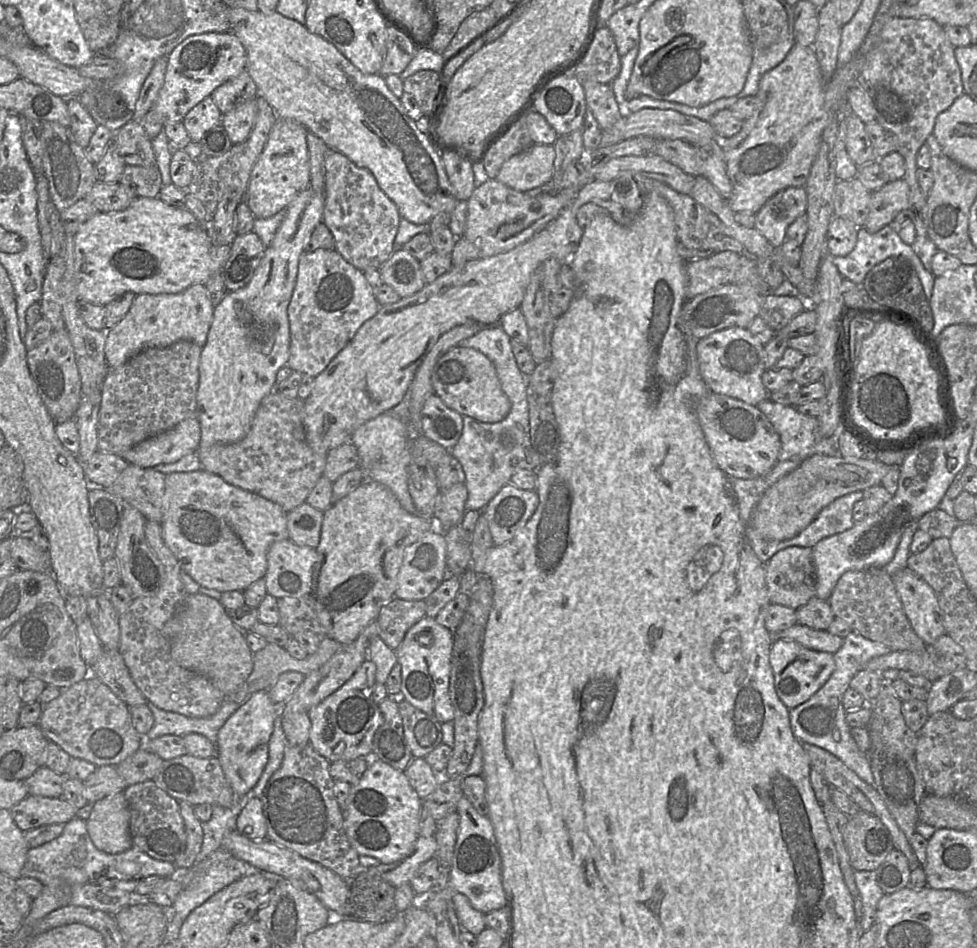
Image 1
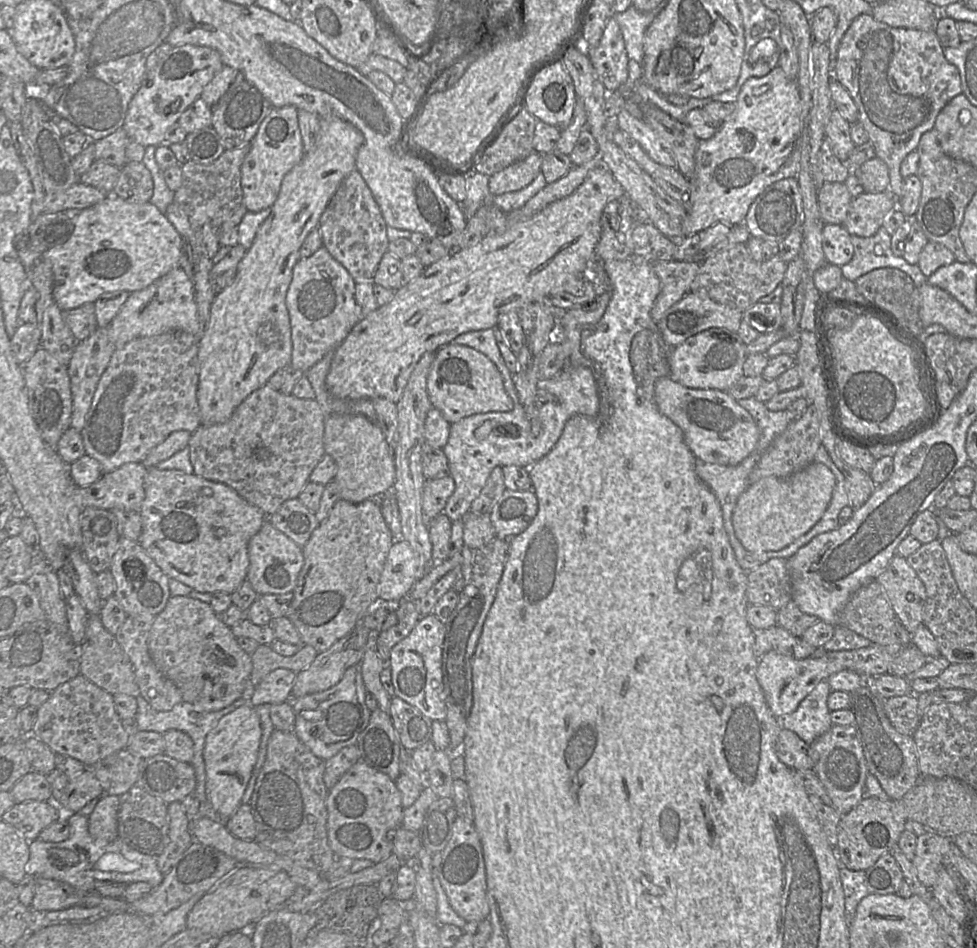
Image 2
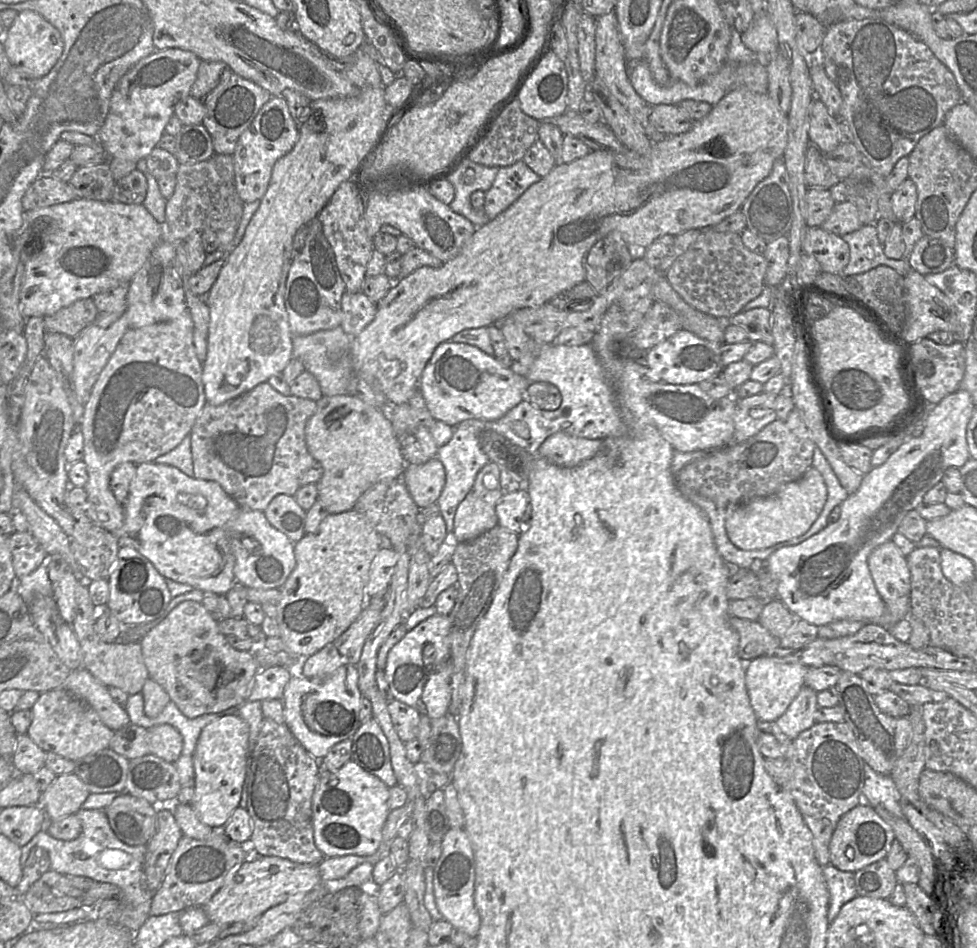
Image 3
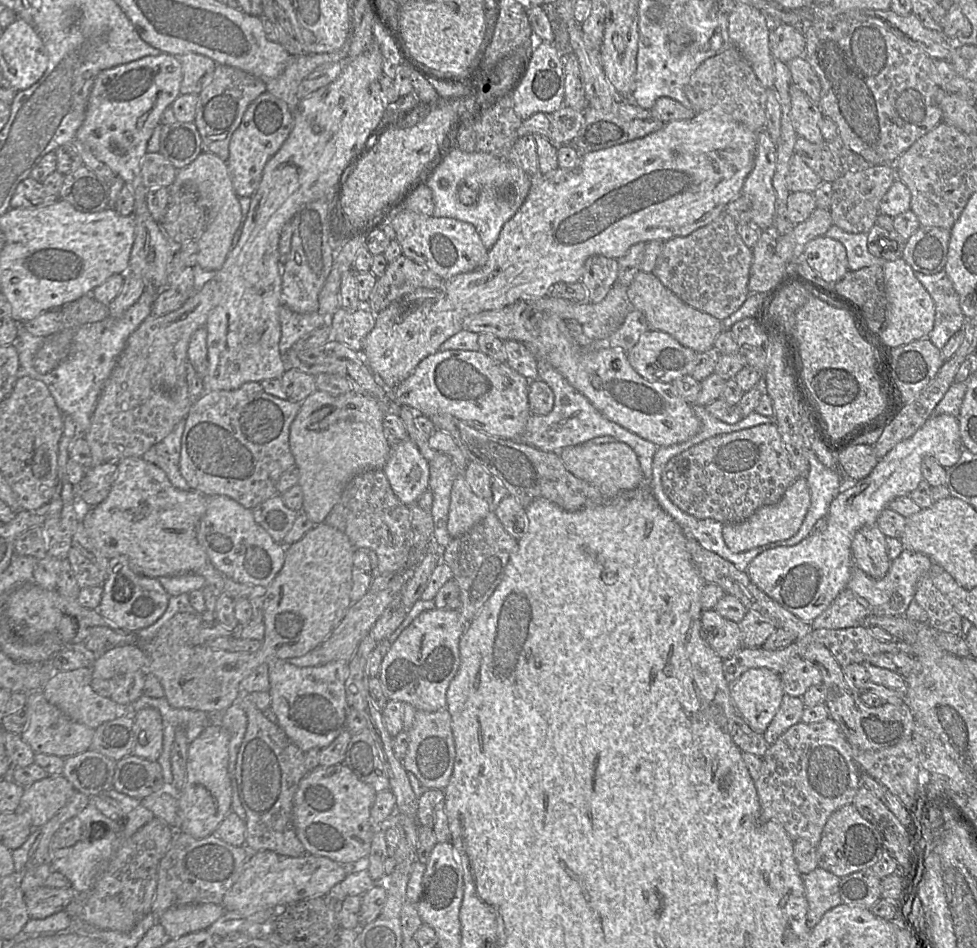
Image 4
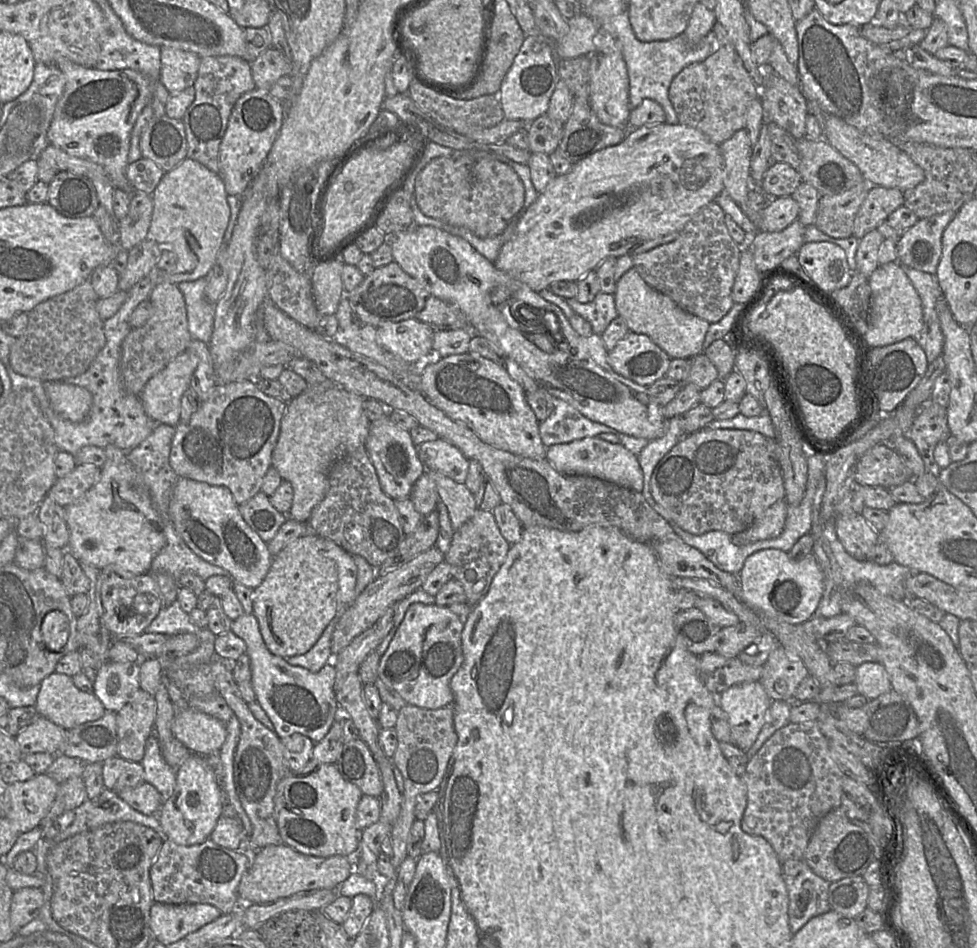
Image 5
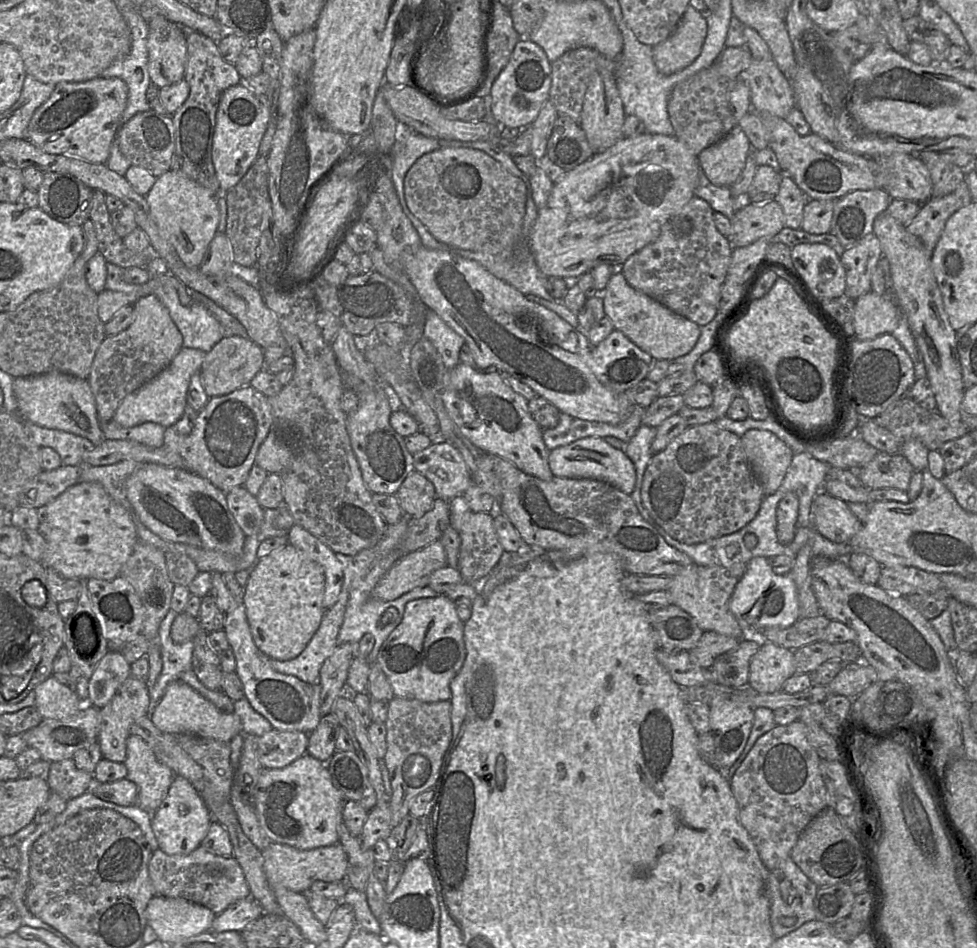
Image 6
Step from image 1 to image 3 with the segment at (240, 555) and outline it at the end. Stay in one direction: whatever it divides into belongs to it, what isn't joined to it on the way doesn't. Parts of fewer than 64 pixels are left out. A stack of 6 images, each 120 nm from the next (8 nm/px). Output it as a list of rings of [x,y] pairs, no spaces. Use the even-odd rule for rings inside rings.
[[[156,462],[136,465],[136,474],[129,487],[124,507],[123,525],[112,531],[118,546],[132,547],[147,558],[166,579],[191,585],[202,592],[225,595],[237,582],[234,576],[235,557],[227,537],[227,524],[241,507],[214,481],[189,477],[174,466]]]

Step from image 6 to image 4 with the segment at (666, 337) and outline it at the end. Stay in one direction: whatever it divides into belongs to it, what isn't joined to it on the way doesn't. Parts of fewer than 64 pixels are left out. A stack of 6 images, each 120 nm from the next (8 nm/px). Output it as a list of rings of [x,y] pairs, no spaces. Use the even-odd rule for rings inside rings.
[[[637,273],[627,288],[627,295],[632,308],[645,315],[651,329],[668,333],[680,344],[696,352],[704,352],[713,347],[716,337],[723,330],[721,320],[685,303],[653,273]]]

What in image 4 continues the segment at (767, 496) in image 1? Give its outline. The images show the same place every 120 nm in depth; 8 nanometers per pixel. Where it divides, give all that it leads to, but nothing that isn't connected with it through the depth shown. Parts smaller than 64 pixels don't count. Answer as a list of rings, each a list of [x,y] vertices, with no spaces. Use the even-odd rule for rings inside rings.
[[[799,477],[787,488],[782,498],[776,504],[758,508],[743,522],[723,524],[723,539],[729,549],[735,553],[787,540],[798,532],[807,514],[810,502],[811,496],[807,478]]]

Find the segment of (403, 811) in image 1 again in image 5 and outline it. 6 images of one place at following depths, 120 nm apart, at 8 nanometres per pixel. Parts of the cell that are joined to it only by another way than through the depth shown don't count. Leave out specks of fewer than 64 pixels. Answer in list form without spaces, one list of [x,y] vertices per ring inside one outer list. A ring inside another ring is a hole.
[[[311,760],[301,772],[280,781],[274,797],[274,813],[283,844],[302,854],[316,857],[348,857],[361,844],[356,813],[363,794],[345,780],[335,764]]]

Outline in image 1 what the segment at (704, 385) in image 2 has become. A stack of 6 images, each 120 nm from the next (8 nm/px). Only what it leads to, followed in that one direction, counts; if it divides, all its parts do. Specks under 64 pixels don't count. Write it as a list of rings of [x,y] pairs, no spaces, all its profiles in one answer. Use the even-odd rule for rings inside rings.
[[[730,327],[698,340],[699,371],[710,391],[756,406],[770,397],[762,383],[765,372],[764,345],[747,328]]]

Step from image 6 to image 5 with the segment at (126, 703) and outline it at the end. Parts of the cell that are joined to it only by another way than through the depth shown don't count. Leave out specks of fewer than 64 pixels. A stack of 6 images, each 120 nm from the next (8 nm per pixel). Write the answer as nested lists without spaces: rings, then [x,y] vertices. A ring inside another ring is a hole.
[[[142,689],[137,690],[116,713],[119,757],[140,763],[144,757],[146,741],[153,733],[155,716],[154,697]]]

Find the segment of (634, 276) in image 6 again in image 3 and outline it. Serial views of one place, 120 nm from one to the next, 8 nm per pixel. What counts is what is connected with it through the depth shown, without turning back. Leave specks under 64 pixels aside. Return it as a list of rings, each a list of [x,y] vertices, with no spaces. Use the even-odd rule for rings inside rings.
[[[709,228],[671,264],[664,276],[671,287],[695,309],[715,317],[732,317],[761,294],[765,287],[767,265],[763,255],[746,248],[739,234]]]

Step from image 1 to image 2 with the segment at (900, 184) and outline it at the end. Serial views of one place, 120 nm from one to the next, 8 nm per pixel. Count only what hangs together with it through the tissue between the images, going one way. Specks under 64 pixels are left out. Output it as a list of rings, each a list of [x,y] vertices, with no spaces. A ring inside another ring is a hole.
[[[890,191],[862,193],[853,197],[842,225],[850,233],[861,237],[873,236],[888,214],[897,208],[897,199]]]

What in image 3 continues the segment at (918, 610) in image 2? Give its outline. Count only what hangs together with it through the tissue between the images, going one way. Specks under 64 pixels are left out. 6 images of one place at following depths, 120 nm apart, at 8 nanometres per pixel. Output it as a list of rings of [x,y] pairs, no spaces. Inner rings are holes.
[[[888,541],[872,551],[868,567],[875,588],[886,604],[903,596],[910,596],[911,576],[906,556]]]

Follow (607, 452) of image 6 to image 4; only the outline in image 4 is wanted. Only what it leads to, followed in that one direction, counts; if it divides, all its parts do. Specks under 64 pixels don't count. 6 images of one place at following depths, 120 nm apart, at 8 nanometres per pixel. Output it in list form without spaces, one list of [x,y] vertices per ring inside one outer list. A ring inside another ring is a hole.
[[[623,442],[583,443],[553,452],[558,454],[570,473],[590,483],[609,498],[616,497],[620,492],[633,490],[644,483],[644,475],[637,455]]]

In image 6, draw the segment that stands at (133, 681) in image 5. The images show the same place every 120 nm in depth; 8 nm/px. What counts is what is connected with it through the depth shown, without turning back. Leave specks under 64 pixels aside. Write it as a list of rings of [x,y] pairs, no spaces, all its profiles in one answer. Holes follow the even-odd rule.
[[[110,649],[89,680],[88,704],[98,709],[106,706],[122,683],[131,676],[131,665],[122,654]]]

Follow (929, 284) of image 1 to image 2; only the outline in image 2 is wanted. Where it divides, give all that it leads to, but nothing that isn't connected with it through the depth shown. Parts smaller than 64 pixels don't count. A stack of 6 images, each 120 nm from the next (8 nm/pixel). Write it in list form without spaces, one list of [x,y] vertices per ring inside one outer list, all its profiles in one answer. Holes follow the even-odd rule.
[[[883,225],[870,237],[850,236],[854,255],[847,264],[840,266],[844,278],[854,282],[874,269],[893,267],[907,273],[918,288],[927,282],[928,277],[922,273],[918,264],[910,264],[892,252],[892,236]]]

